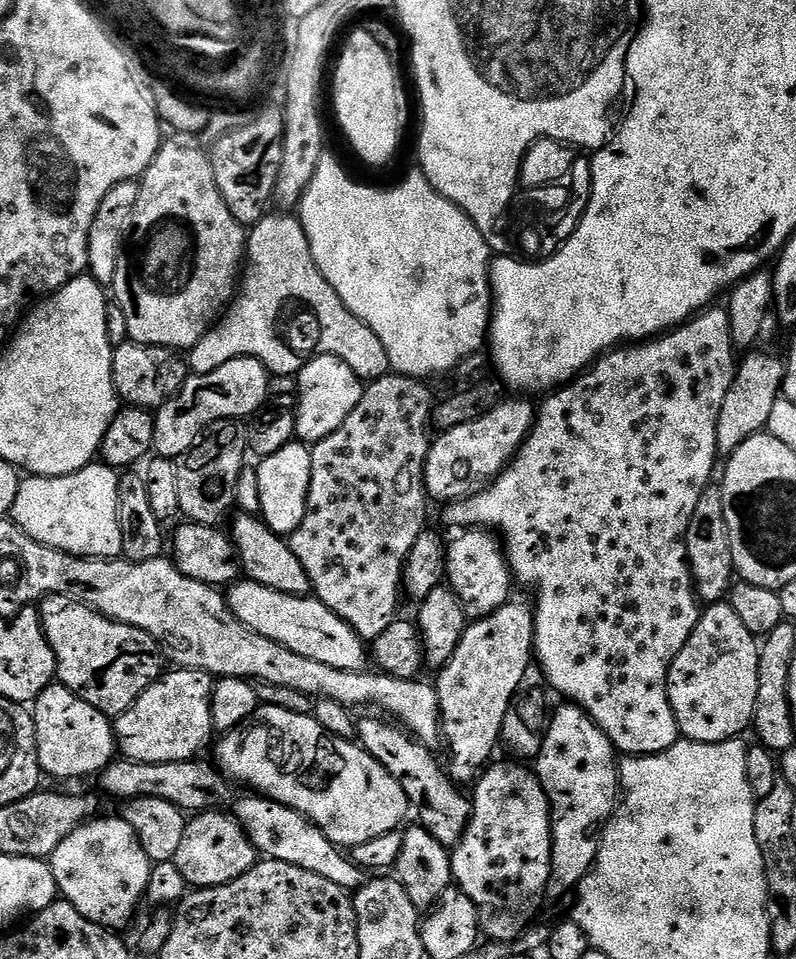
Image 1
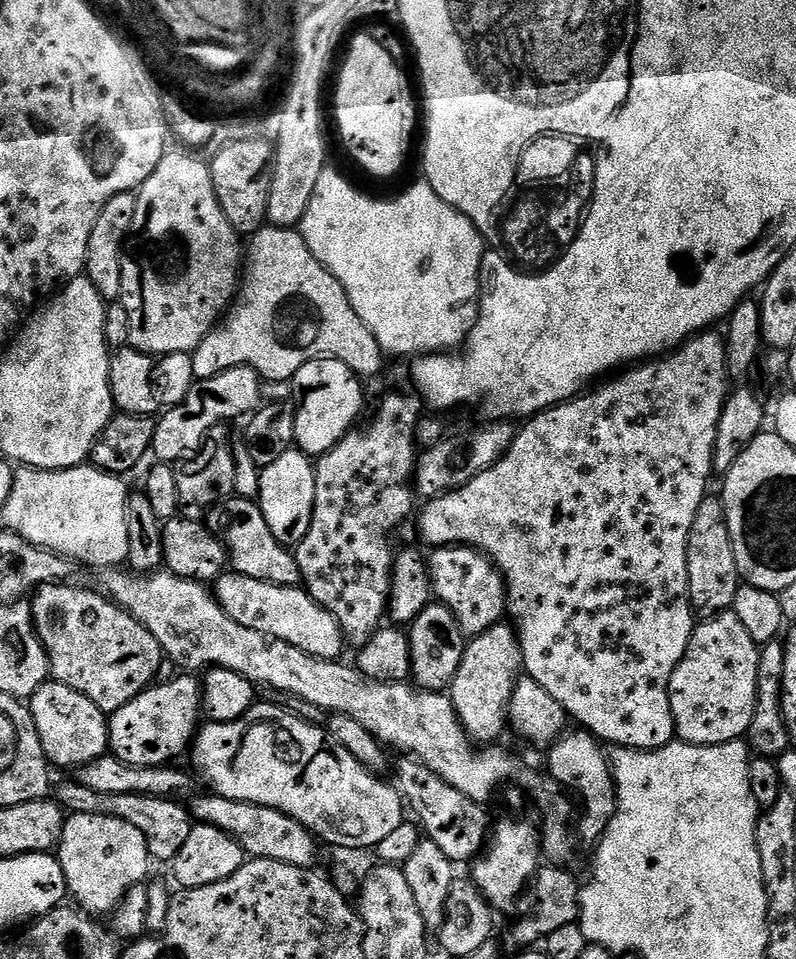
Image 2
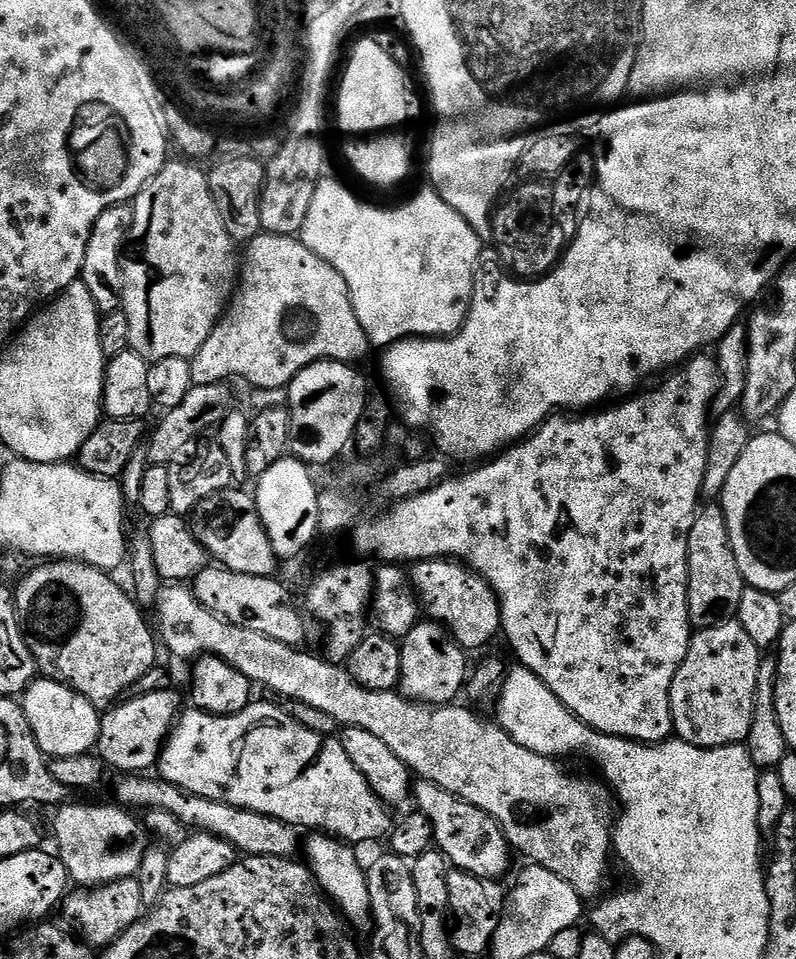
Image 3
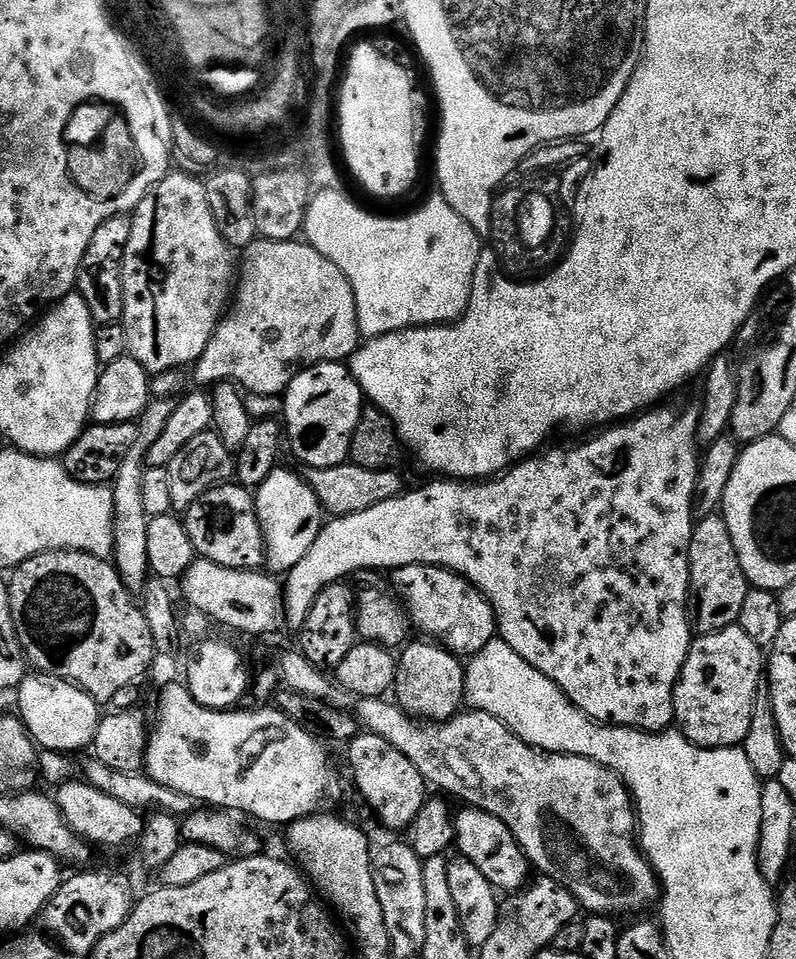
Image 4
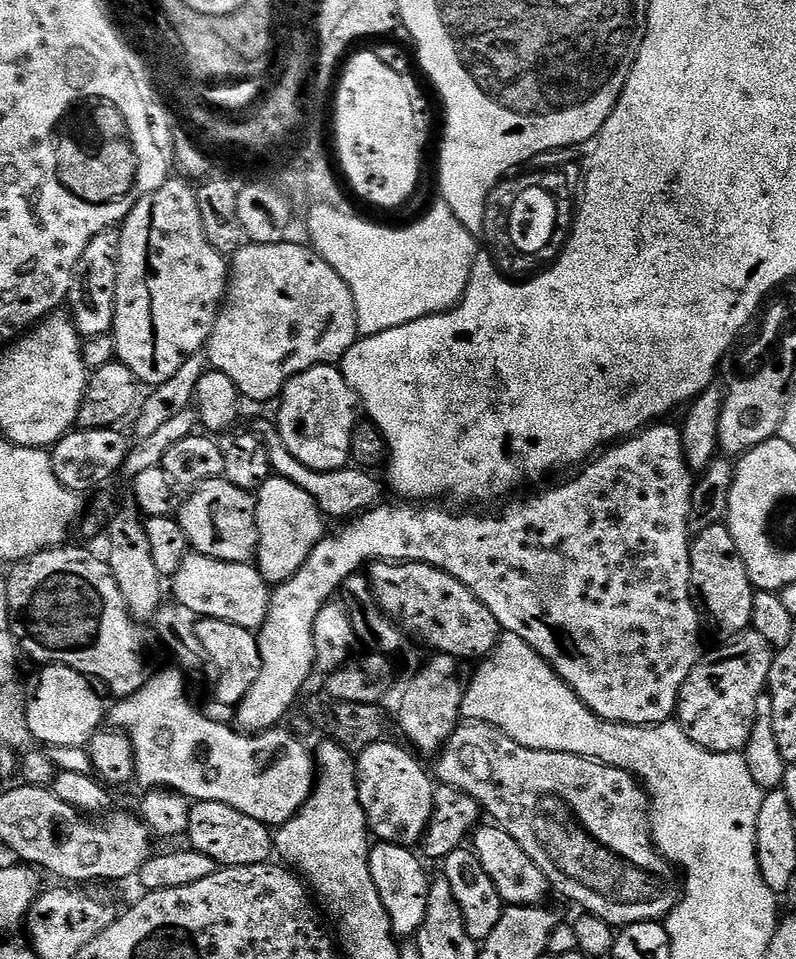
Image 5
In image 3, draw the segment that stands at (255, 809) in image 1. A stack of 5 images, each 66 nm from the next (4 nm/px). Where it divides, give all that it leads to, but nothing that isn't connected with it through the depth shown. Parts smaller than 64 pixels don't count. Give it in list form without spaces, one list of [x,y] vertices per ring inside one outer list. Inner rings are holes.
[[[124,774],[114,786],[115,801],[124,808],[152,811],[166,810],[174,814],[190,830],[204,831],[212,836],[220,836],[230,841],[239,853],[250,856],[293,857],[298,846],[299,833],[290,824],[284,824],[273,816],[246,811],[245,808],[232,807],[226,803],[214,802],[212,799],[192,795],[189,792],[166,783],[159,778],[142,774]]]

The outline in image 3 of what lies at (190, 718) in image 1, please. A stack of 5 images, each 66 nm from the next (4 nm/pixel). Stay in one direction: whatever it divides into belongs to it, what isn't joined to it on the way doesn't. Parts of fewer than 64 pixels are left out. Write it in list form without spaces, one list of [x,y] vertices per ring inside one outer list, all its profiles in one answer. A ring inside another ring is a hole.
[[[144,692],[141,696],[131,696],[121,699],[101,715],[95,751],[109,769],[117,768],[117,773],[144,774],[149,771],[147,768],[155,769],[159,765],[160,751],[172,732],[182,705],[176,692]]]

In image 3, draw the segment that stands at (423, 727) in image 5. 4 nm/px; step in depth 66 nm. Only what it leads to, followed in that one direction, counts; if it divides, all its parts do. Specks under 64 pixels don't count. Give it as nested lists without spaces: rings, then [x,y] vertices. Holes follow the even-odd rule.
[[[421,619],[420,623],[399,641],[401,654],[401,676],[398,691],[407,700],[417,700],[420,704],[453,703],[456,695],[465,691],[470,679],[469,653],[448,633],[447,628],[435,620]]]

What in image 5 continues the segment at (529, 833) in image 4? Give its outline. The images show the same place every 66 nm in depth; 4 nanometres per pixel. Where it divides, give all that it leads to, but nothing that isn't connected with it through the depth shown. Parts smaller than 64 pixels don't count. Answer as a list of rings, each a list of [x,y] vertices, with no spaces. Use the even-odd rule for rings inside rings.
[[[479,722],[461,723],[460,727],[456,729],[456,733],[445,742],[442,751],[435,757],[434,763],[436,763],[436,772],[434,768],[435,779],[441,784],[449,784],[455,788],[461,788],[464,792],[469,792],[480,803],[481,809],[487,815],[489,812],[493,816],[489,817],[499,827],[505,828],[510,834],[510,838],[514,838],[514,842],[518,842],[518,846],[522,846],[522,850],[526,850],[526,854],[530,854],[534,866],[538,866],[538,870],[542,870],[542,874],[546,874],[551,887],[555,891],[557,888],[566,899],[573,900],[580,907],[580,910],[602,918],[607,924],[627,926],[637,924],[643,920],[663,921],[668,913],[672,911],[677,900],[680,899],[682,892],[678,887],[677,873],[674,871],[673,865],[669,864],[660,855],[660,851],[652,843],[652,825],[648,822],[650,811],[648,794],[644,791],[640,781],[631,776],[626,770],[615,768],[609,764],[599,764],[597,760],[588,760],[584,756],[575,756],[565,752],[530,750],[526,746],[511,740],[505,732],[499,732],[494,726]]]

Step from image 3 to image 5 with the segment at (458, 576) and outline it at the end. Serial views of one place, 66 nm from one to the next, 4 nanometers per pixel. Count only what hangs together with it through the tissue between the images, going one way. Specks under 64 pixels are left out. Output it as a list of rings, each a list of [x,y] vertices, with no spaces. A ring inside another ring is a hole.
[[[376,562],[371,565],[372,592],[401,632],[441,656],[483,658],[496,647],[502,629],[494,614],[450,574],[429,564]]]

